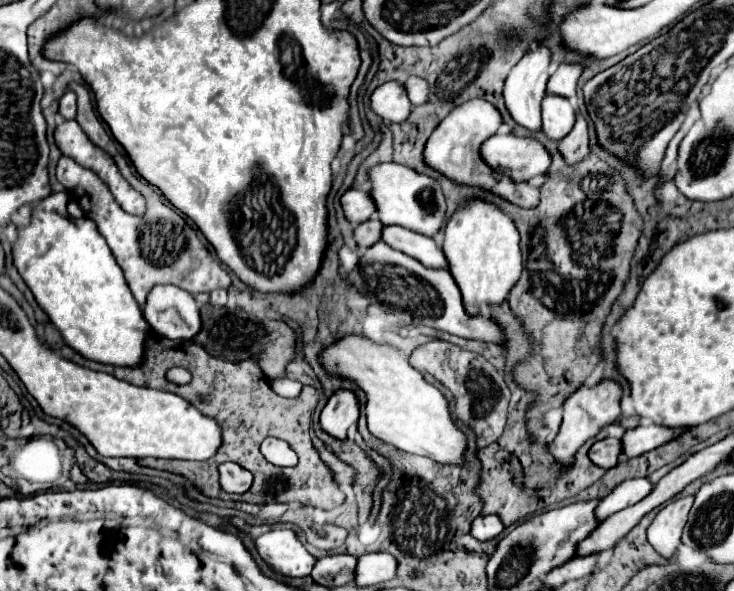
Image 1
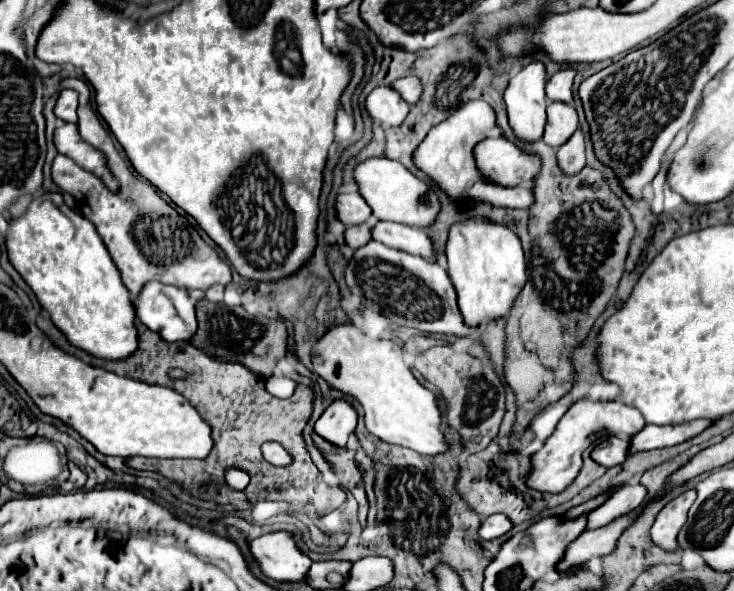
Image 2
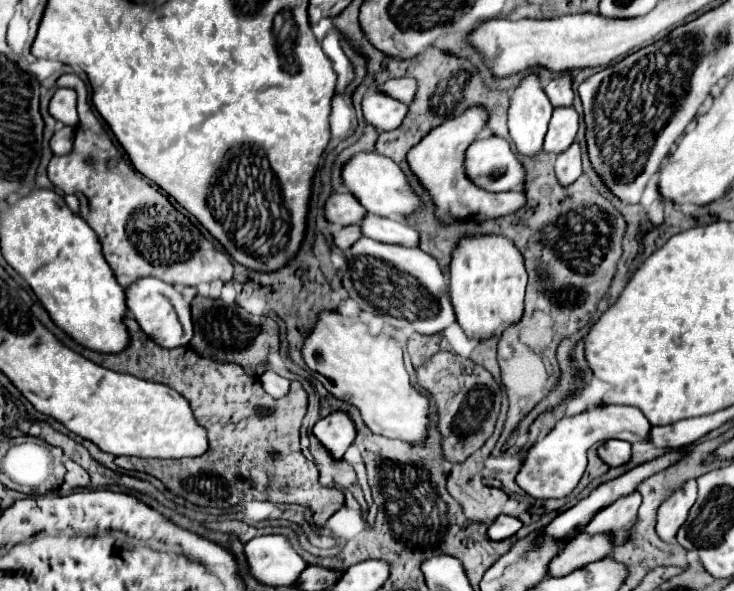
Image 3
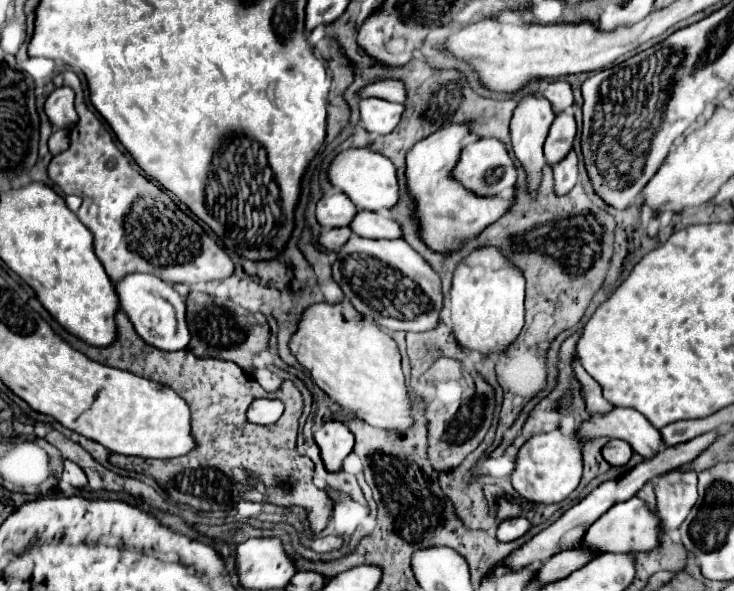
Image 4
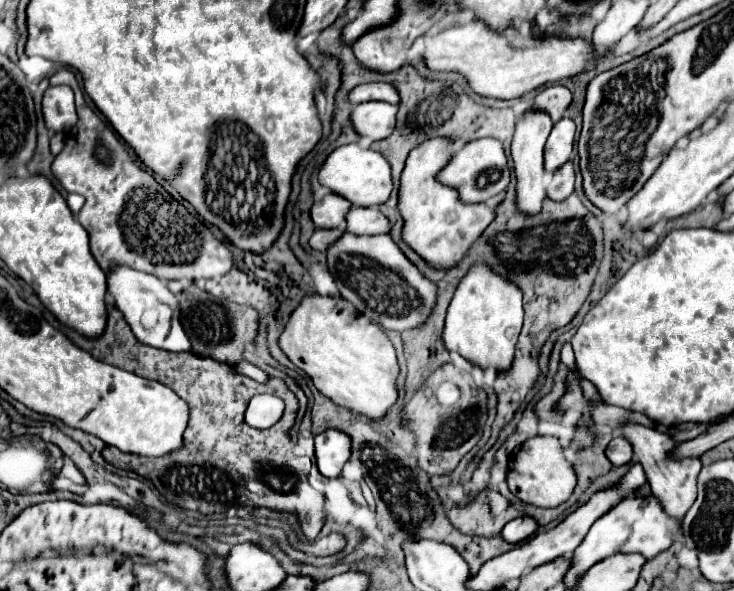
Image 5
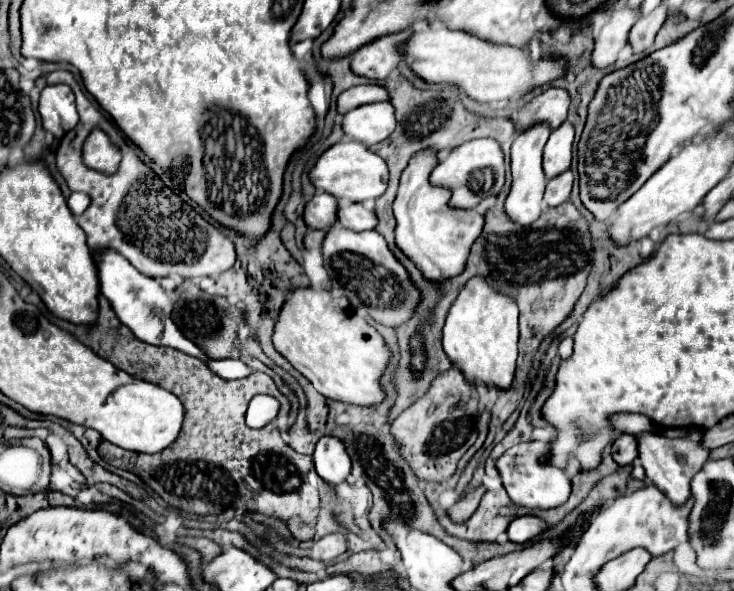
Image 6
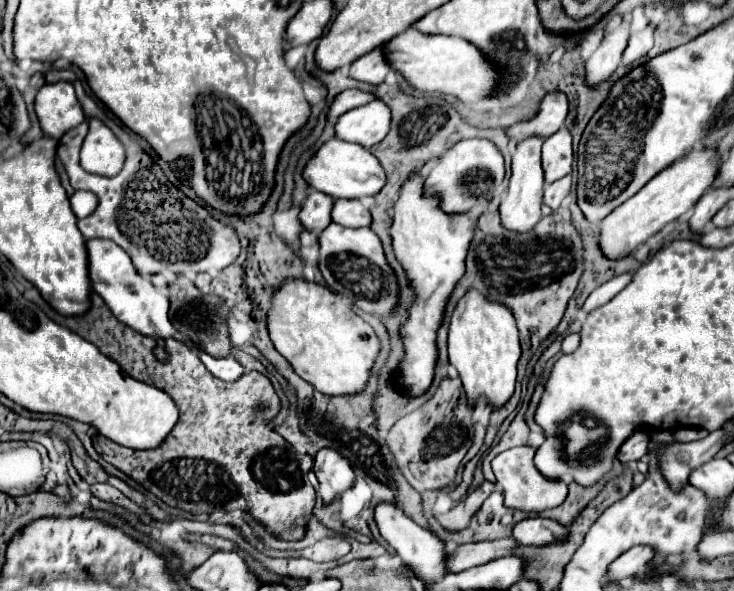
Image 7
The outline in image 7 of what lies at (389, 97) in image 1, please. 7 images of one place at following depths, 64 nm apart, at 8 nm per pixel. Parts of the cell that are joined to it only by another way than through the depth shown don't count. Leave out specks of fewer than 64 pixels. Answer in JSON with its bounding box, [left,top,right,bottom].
[336,100,392,148]

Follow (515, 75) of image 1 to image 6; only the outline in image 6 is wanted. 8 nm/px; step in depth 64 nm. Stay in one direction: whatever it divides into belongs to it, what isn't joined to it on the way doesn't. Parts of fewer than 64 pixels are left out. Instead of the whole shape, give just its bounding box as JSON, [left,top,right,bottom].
[506,122,550,226]

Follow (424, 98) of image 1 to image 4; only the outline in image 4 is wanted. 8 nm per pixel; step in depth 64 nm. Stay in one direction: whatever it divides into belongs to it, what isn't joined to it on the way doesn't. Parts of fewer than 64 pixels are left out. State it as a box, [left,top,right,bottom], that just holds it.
[360,80,406,104]

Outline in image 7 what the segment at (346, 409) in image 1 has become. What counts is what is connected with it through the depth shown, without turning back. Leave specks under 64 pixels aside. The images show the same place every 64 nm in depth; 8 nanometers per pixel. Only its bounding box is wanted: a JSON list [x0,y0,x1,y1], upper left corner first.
[314,448,354,502]

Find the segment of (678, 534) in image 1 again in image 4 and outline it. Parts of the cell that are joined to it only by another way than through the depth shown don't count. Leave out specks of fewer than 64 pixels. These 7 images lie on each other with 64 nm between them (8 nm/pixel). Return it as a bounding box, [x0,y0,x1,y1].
[654,472,696,532]

